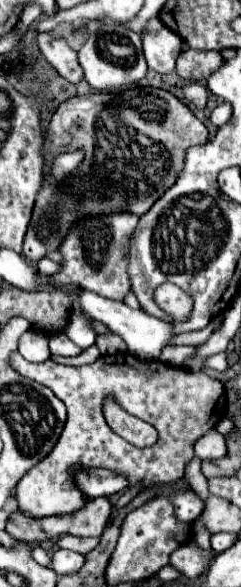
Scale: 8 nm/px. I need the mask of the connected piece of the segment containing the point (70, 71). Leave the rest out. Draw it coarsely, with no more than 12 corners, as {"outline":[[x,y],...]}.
{"outline":[[38,35],[46,61],[70,83],[84,79],[64,39]]}

